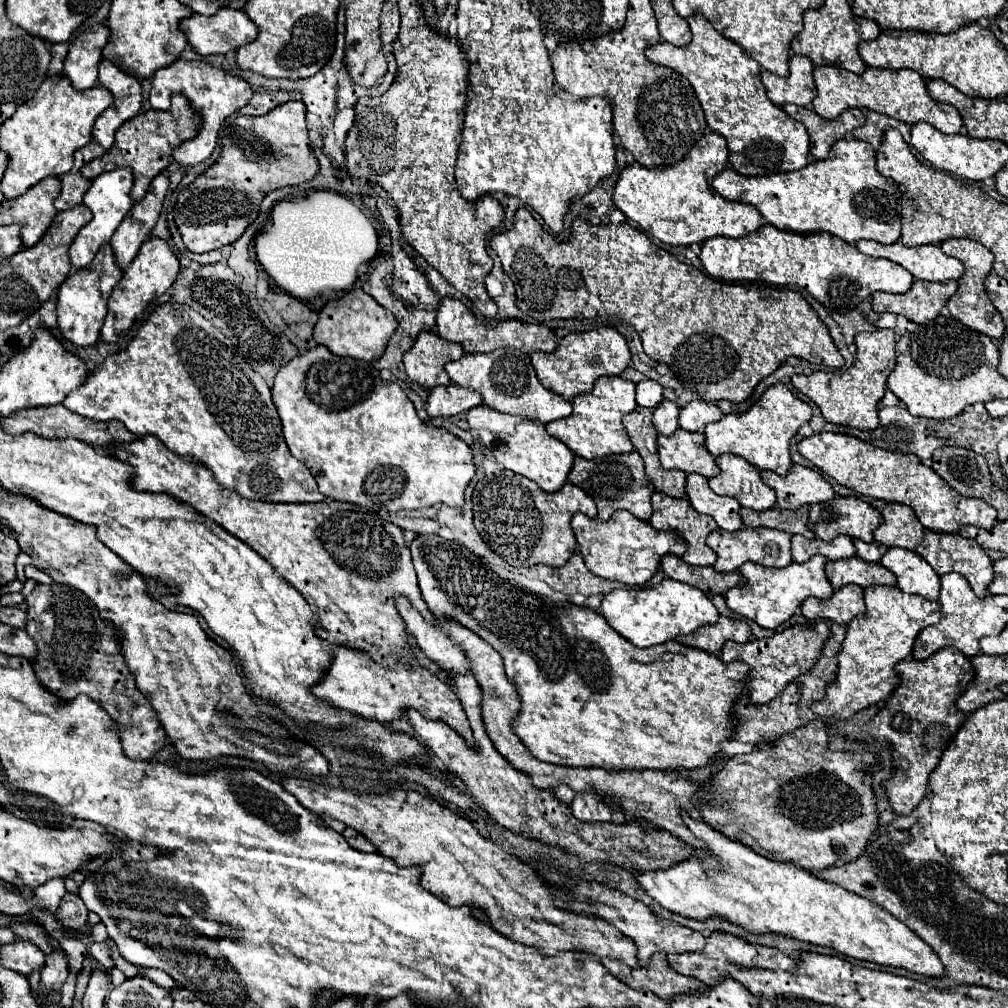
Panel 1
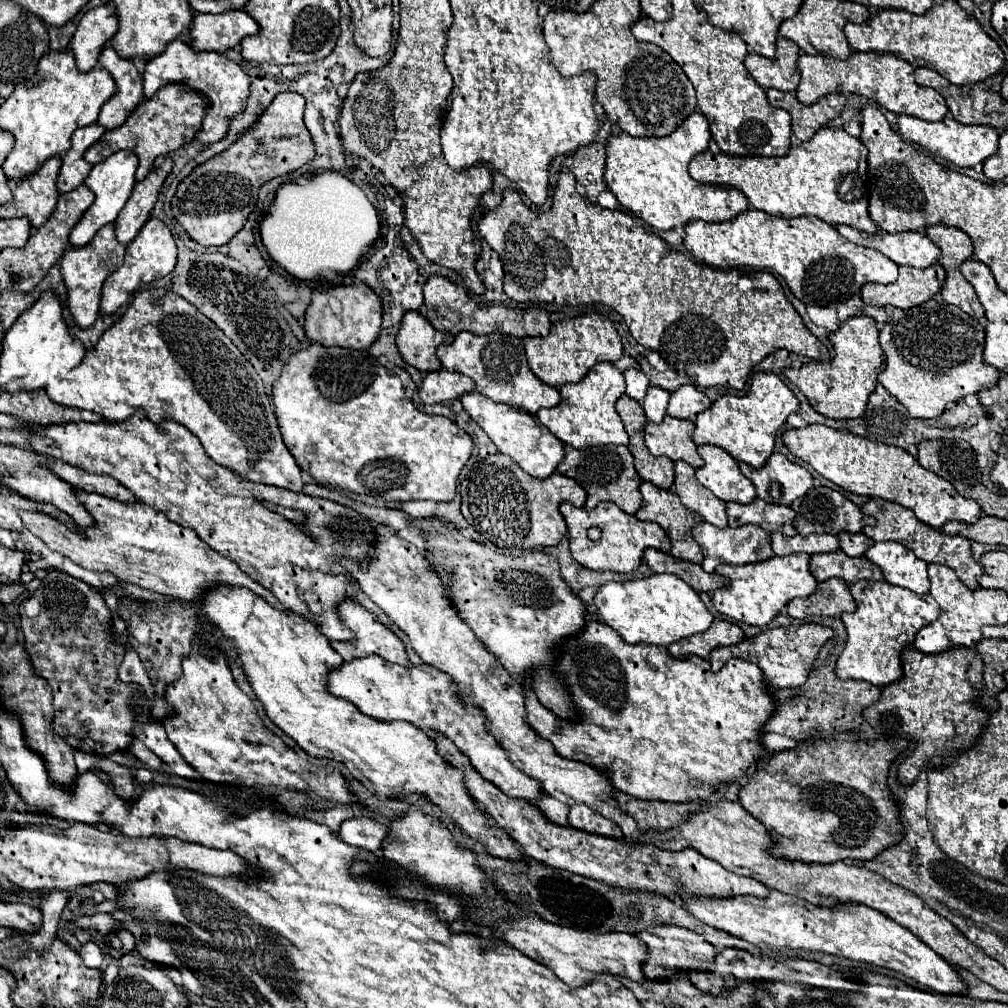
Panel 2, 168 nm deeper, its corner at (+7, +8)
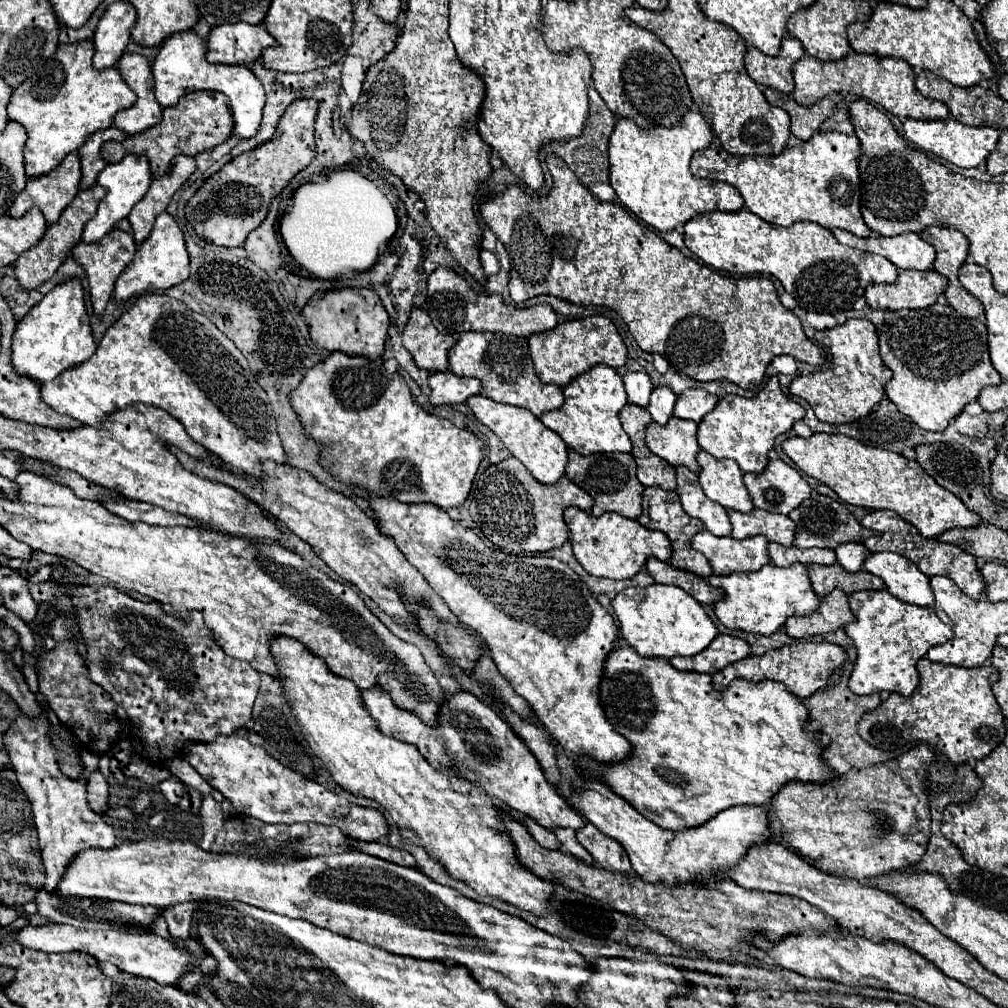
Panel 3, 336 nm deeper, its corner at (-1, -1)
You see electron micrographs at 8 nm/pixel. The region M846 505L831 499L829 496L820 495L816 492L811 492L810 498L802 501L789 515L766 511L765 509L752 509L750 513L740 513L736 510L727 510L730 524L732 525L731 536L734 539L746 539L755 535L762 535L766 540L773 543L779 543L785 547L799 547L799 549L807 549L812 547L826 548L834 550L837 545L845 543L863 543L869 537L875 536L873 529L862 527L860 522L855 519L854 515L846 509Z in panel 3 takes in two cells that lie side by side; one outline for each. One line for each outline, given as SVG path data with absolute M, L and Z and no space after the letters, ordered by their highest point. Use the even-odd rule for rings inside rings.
M812 491L810 498L802 501L802 504L789 514L790 519L796 525L793 546L799 547L799 549L818 547L834 550L837 545L845 543L864 544L866 539L876 535L873 529L862 527L860 522L846 508L845 504Z
M752 509L750 513L740 513L736 510L727 510L730 524L732 525L731 536L734 539L746 539L755 535L762 535L766 540L779 543L785 547L793 546L796 525L789 515L766 511L765 509Z

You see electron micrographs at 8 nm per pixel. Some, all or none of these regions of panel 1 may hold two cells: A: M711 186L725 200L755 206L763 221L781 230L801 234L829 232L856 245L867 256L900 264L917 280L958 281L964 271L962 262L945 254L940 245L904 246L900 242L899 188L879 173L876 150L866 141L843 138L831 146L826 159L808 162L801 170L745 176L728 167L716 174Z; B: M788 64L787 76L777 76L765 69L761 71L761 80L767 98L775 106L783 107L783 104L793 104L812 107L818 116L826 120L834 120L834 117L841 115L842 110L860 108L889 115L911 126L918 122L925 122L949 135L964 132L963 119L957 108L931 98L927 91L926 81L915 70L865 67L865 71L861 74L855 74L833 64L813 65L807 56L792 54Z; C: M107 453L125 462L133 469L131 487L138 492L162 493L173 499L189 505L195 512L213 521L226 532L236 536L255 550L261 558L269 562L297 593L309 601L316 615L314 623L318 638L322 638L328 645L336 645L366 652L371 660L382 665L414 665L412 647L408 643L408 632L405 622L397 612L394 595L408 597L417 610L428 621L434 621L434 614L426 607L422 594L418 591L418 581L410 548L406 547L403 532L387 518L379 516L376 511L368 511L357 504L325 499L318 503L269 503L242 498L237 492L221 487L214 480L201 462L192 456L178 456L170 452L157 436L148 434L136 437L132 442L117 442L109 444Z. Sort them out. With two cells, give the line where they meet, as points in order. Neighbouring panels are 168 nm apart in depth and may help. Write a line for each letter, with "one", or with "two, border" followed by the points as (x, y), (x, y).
A: two, border (899, 241), (884, 244), (874, 239), (865, 238), (860, 239), (856, 244)
B: two, border (814, 65), (811, 75), (815, 86), (815, 95), (810, 102), (810, 106)
C: one

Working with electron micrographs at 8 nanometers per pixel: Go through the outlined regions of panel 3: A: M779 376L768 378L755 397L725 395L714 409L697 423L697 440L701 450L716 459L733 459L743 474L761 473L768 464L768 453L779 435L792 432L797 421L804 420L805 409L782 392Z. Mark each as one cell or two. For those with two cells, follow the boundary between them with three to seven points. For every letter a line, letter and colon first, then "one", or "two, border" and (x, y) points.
A: one

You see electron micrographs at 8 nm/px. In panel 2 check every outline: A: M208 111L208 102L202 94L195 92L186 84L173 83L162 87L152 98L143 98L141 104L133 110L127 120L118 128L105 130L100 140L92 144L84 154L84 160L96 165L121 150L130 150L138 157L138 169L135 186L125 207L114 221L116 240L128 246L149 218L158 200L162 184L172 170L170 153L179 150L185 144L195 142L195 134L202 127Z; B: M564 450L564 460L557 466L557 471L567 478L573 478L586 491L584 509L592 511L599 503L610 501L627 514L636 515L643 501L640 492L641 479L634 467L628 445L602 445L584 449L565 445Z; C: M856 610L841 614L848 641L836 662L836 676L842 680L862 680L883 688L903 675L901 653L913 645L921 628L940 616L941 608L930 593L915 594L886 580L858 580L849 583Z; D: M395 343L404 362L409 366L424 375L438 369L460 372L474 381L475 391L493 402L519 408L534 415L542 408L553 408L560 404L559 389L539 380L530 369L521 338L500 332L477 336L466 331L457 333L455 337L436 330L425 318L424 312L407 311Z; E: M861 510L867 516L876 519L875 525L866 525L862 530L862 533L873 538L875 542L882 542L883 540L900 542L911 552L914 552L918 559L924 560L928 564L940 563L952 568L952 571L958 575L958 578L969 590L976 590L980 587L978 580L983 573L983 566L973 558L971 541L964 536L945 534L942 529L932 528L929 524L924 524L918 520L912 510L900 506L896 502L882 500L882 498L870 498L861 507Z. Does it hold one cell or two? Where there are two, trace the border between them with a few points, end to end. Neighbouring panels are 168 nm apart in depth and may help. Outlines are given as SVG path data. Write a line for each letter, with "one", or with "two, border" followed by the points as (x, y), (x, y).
A: two, border (168, 155), (160, 155), (142, 179), (135, 183)
B: one
C: one
D: two, border (455, 337), (451, 342), (441, 345), (435, 352), (443, 368)
E: one

